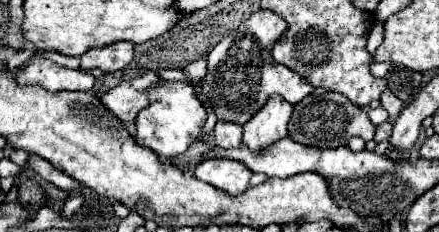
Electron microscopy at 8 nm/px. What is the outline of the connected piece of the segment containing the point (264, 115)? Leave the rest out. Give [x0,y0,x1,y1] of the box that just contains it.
[243,96,293,150]

